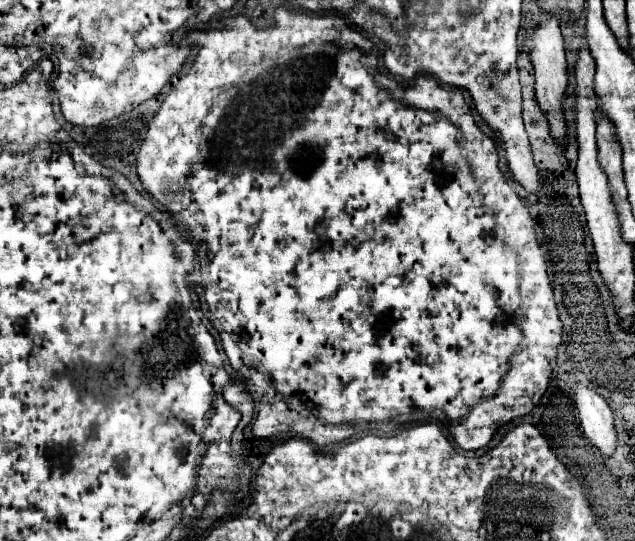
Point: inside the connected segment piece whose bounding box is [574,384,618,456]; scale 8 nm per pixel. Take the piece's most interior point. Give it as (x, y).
(597, 419)

